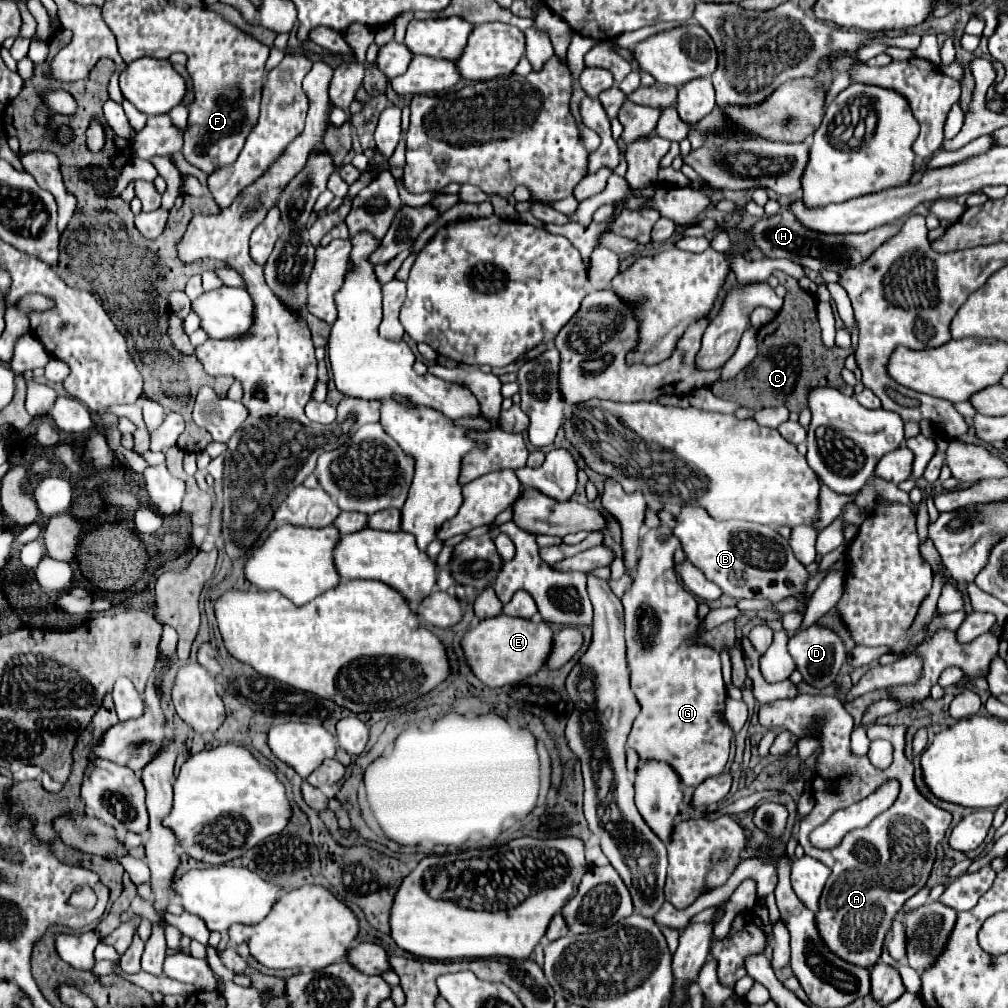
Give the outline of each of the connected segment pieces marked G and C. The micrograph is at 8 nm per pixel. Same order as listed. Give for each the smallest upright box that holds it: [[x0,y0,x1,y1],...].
[[623,528,735,786],[711,272,853,412]]

